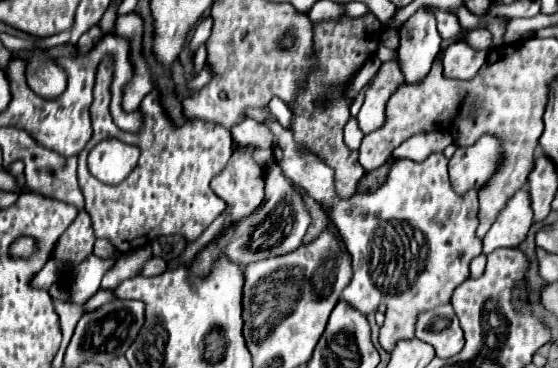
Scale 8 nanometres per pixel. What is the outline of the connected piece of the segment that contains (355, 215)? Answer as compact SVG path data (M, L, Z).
M276 118L266 122L266 126L274 134L274 158L280 164L284 176L306 190L308 196L312 196L322 206L346 242L346 248L352 256L354 276L350 286L342 292L342 300L364 316L374 312L380 304L386 304L386 320L382 324L378 342L386 352L392 352L396 342L414 338L412 332L416 312L450 304L454 288L470 276L468 266L472 258L482 254L482 242L474 234L478 228L478 192L472 189L470 196L458 196L448 180L448 160L442 152L438 152L430 154L424 162L394 160L386 180L378 190L364 194L356 192L352 198L340 198L334 188L334 170L326 166L322 158L306 152L306 148L294 140L292 132L284 130Z

